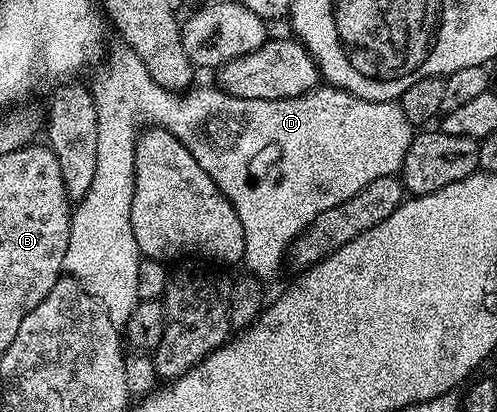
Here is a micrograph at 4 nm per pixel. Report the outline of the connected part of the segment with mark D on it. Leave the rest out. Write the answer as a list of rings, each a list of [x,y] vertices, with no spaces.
[[[119,39],[113,41],[113,45],[108,49],[108,62],[105,63],[104,70],[97,75],[96,85],[91,86],[92,95],[96,102],[96,110],[98,111],[98,159],[94,163],[94,179],[90,183],[90,191],[86,191],[86,195],[75,206],[72,215],[70,239],[68,240],[66,259],[64,260],[64,273],[67,276],[76,278],[83,285],[84,290],[95,301],[100,302],[101,307],[106,311],[106,315],[110,315],[110,323],[114,323],[118,327],[123,327],[126,324],[134,311],[134,307],[140,301],[140,296],[138,295],[138,267],[142,258],[138,243],[134,239],[134,231],[130,227],[130,211],[132,210],[134,187],[136,186],[134,183],[134,155],[136,154],[136,138],[138,136],[136,125],[141,124],[140,126],[169,129],[186,146],[190,151],[190,155],[194,155],[194,159],[198,159],[198,167],[202,167],[202,171],[206,171],[206,175],[210,175],[210,179],[216,181],[216,186],[227,197],[236,197],[236,201],[248,201],[248,197],[240,197],[240,189],[244,189],[244,193],[248,193],[248,189],[256,189],[256,185],[260,185],[260,189],[284,189],[284,185],[292,185],[292,189],[296,189],[296,185],[304,185],[304,189],[308,189],[308,185],[312,185],[312,177],[332,177],[332,185],[340,185],[340,197],[350,199],[350,195],[358,195],[358,191],[362,191],[362,187],[366,187],[366,183],[374,183],[374,179],[379,177],[391,177],[399,174],[400,165],[404,161],[404,156],[414,136],[414,126],[406,119],[402,107],[396,101],[371,101],[331,87],[317,87],[297,97],[274,99],[273,101],[267,101],[266,99],[238,99],[219,87],[213,87],[213,89],[193,87],[183,95],[171,93],[162,87],[158,87],[158,83],[154,83],[154,79],[150,79],[150,71],[146,71],[142,59],[138,59],[138,55],[129,50],[127,43]]]

